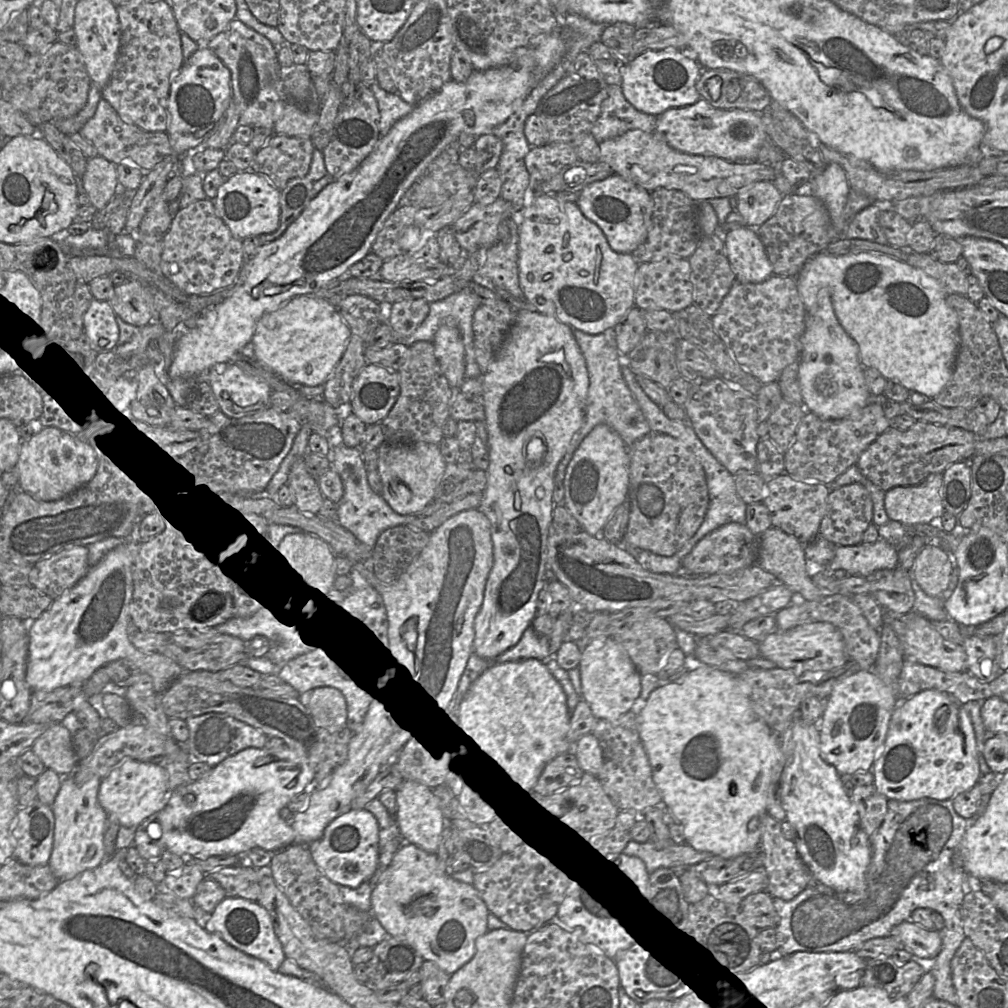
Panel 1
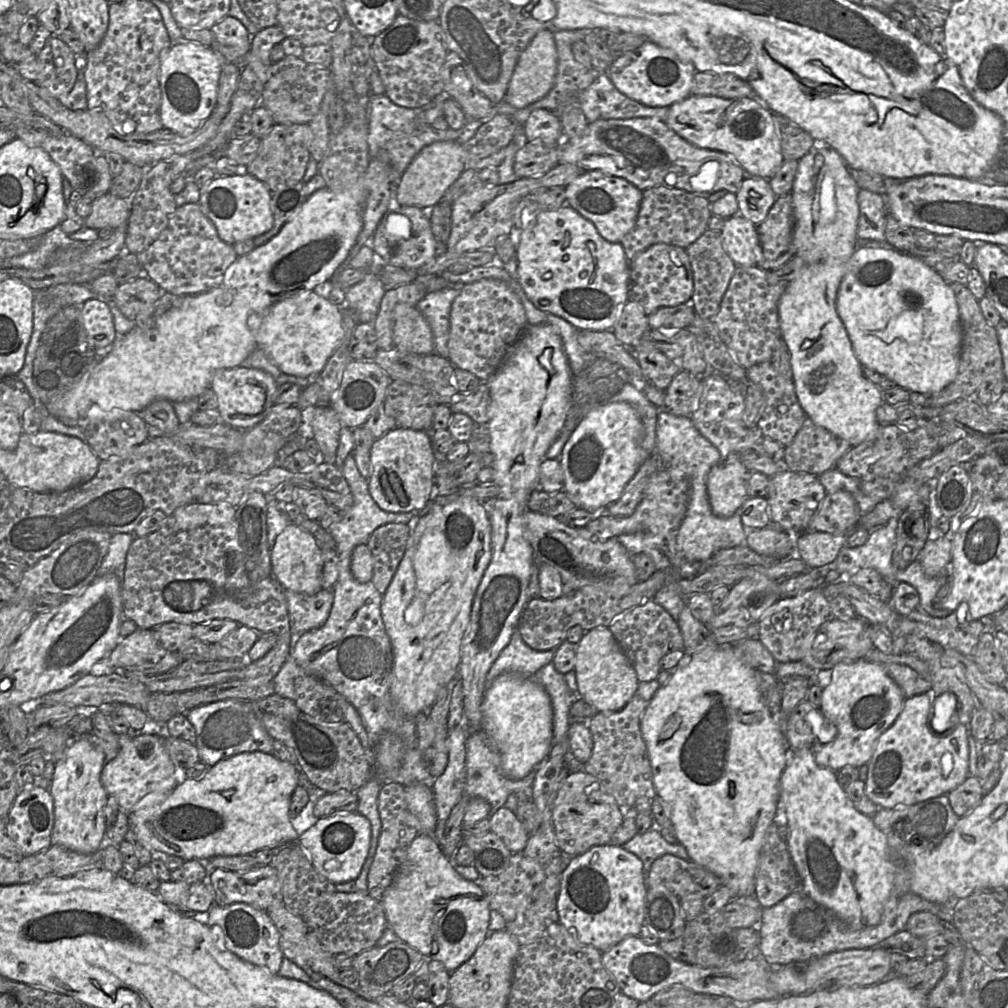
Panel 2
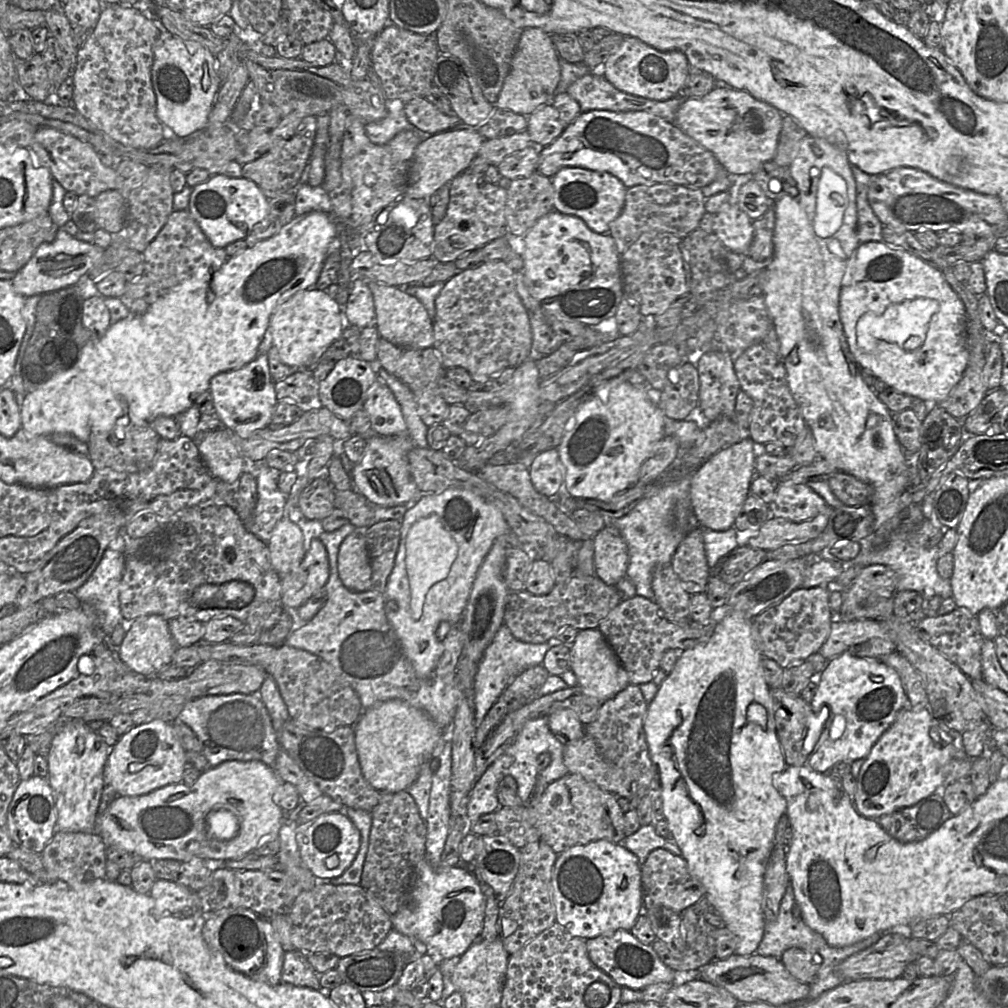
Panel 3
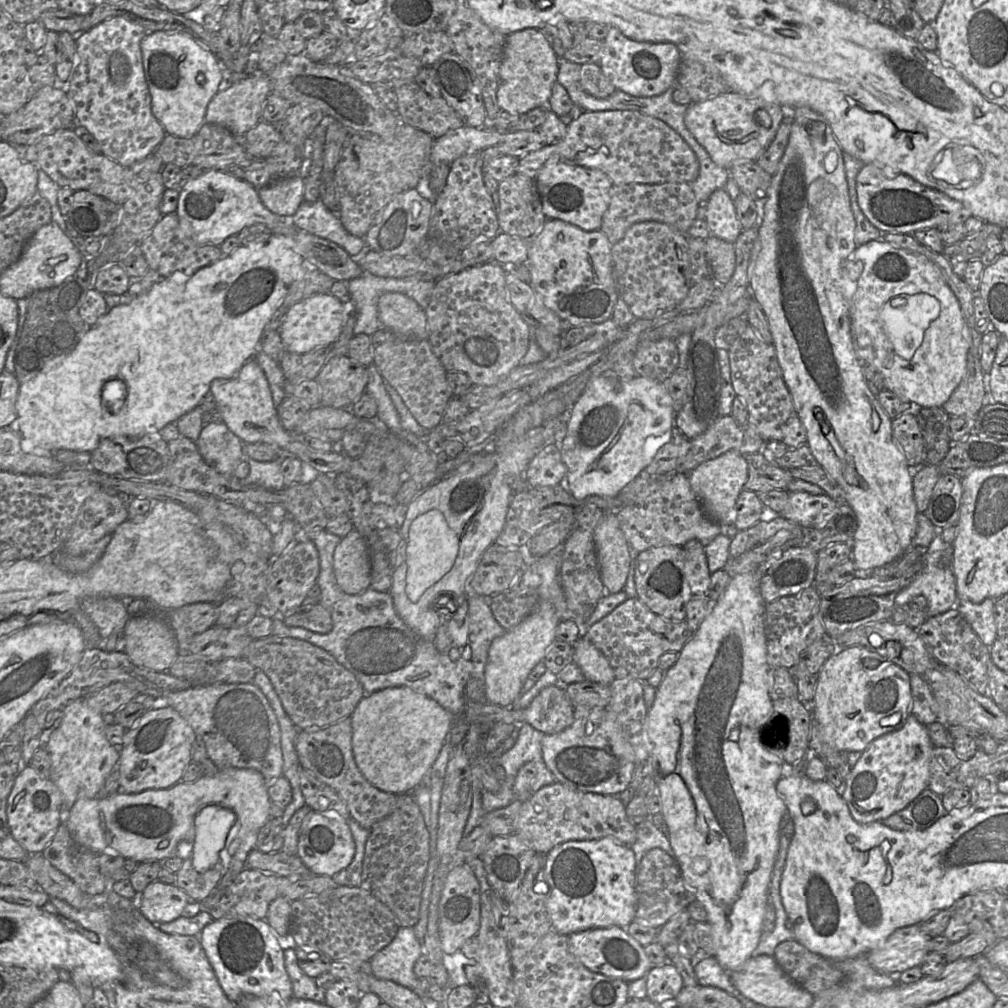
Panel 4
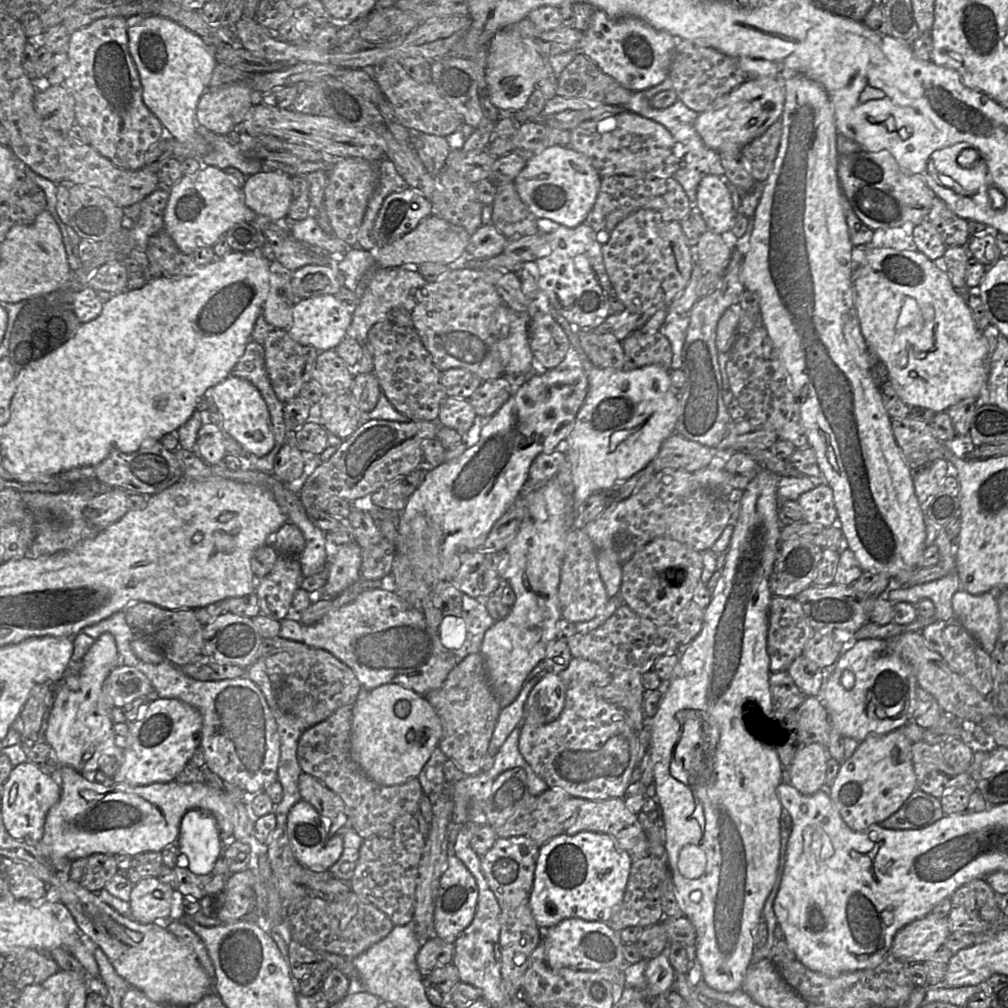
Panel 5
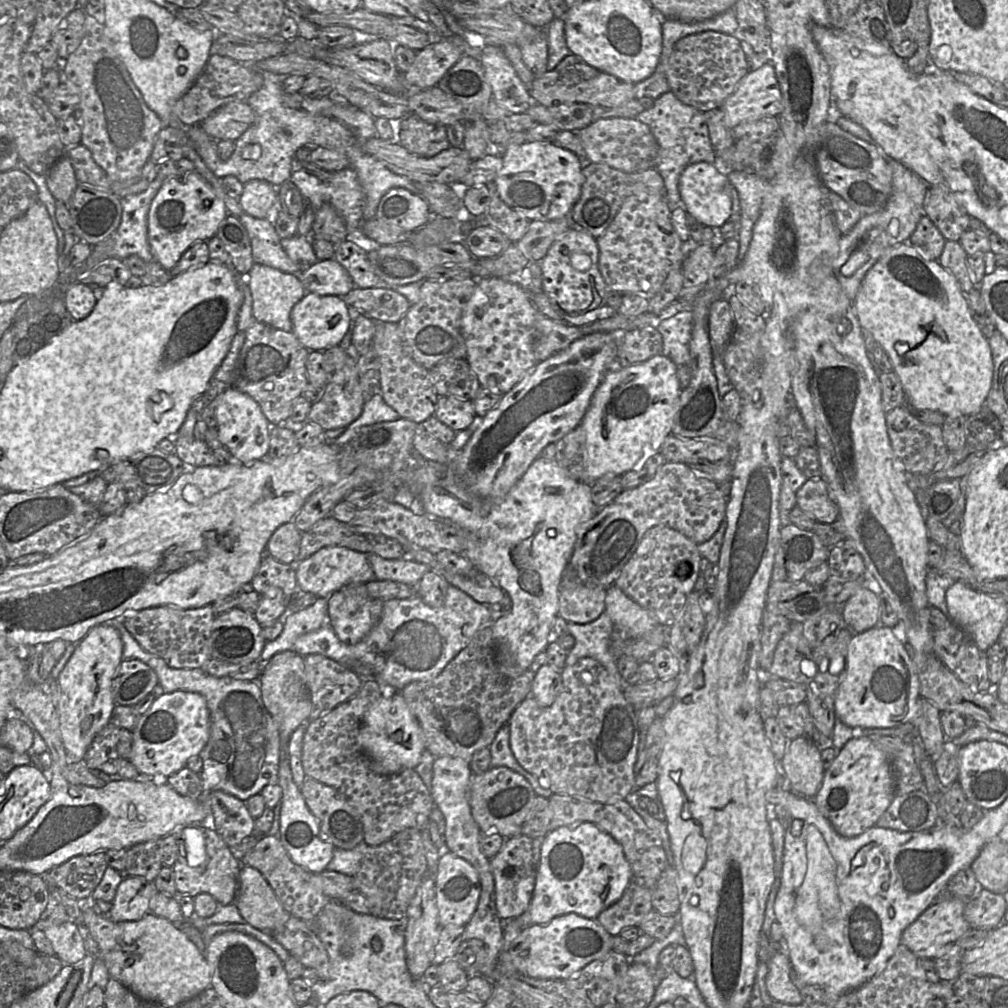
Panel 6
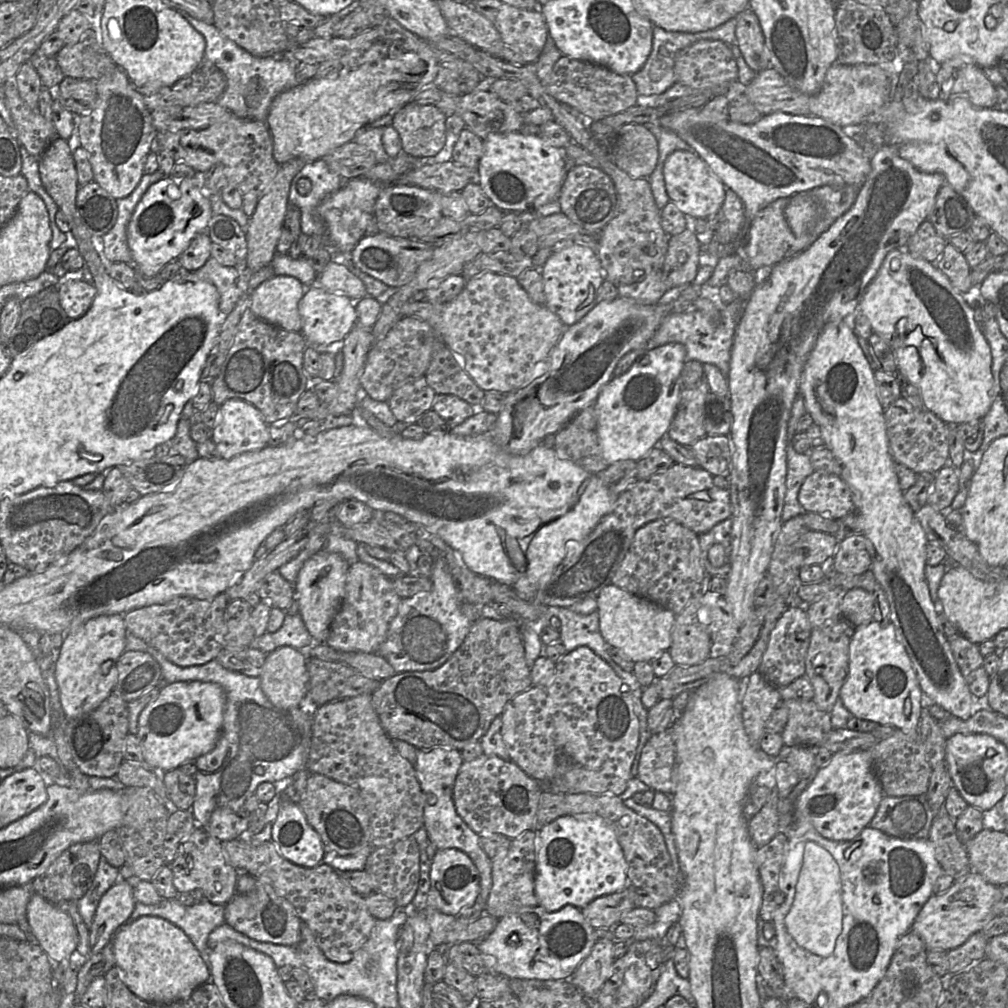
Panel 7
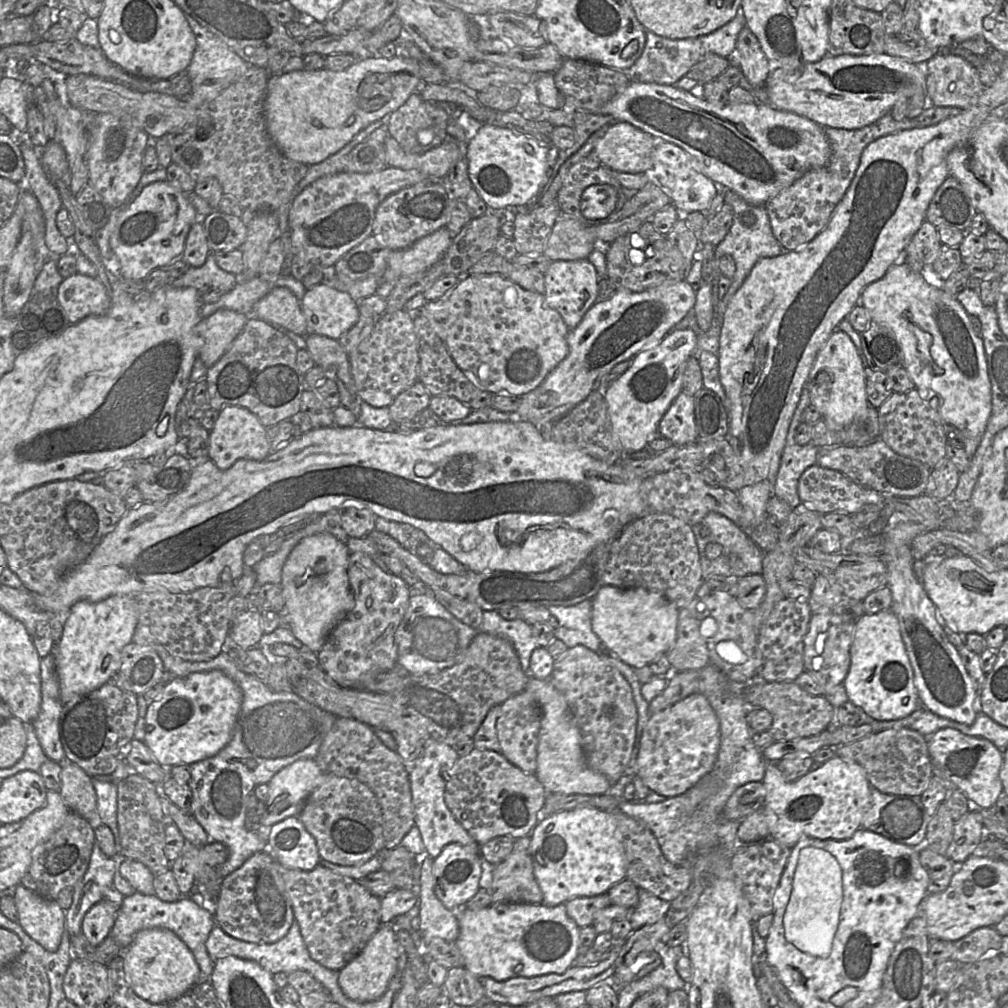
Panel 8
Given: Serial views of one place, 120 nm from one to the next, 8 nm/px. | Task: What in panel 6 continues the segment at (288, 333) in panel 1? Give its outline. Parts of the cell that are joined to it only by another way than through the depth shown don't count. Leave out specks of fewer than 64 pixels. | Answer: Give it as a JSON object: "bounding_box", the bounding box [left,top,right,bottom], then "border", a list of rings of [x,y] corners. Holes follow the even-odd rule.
{"bounding_box":[291,292,350,351],"border":[[[307,292],[291,311],[292,332],[309,351],[325,351],[339,345],[350,326],[348,305],[337,295]]]}

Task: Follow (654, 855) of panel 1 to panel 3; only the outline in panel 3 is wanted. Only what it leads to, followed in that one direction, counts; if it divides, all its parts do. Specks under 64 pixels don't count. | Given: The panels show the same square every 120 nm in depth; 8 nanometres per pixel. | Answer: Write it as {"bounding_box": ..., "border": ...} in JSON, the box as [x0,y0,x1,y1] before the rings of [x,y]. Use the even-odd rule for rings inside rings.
{"bounding_box":[618,824,682,867],"border":[[[652,824],[641,826],[637,832],[626,837],[618,844],[621,844],[621,846],[638,857],[640,867],[645,863],[650,852],[658,848],[663,848],[675,856],[682,857],[682,852],[678,845],[674,841],[667,841],[659,836]]]}

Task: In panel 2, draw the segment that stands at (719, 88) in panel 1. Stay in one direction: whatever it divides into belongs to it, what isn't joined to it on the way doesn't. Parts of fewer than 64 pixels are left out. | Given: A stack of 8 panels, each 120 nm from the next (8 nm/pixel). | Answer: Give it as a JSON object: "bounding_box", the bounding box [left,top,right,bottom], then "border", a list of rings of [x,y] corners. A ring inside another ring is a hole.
{"bounding_box":[691,72,760,101],"border":[[[695,72],[691,95],[716,96],[724,99],[748,98],[760,101],[760,97],[744,80],[733,74]]]}

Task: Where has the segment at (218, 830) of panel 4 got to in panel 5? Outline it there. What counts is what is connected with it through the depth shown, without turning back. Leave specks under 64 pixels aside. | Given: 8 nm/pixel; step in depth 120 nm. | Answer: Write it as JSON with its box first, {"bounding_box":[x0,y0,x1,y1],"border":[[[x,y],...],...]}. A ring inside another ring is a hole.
{"bounding_box":[177,809,221,874],"border":[[[197,809],[186,812],[181,820],[177,844],[180,853],[188,859],[191,872],[208,874],[221,849],[216,820]]]}

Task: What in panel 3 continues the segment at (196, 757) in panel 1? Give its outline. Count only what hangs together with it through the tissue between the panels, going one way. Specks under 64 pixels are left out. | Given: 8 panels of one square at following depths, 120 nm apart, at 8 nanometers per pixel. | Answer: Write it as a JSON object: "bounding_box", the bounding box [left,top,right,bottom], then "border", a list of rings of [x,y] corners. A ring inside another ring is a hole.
{"bounding_box":[177,693,281,769],"border":[[[234,693],[191,699],[177,720],[196,734],[202,744],[201,753],[212,767],[231,760],[258,760],[274,769],[281,746],[268,710],[258,694]]]}

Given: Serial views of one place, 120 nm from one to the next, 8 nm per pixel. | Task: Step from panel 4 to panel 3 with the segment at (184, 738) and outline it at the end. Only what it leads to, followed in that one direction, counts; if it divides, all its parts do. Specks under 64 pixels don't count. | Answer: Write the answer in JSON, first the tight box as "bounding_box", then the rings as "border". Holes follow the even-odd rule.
{"bounding_box":[104,718,185,797],"border":[[[154,718],[134,726],[110,749],[104,768],[105,784],[111,785],[119,796],[134,797],[182,783],[185,753],[172,723]]]}

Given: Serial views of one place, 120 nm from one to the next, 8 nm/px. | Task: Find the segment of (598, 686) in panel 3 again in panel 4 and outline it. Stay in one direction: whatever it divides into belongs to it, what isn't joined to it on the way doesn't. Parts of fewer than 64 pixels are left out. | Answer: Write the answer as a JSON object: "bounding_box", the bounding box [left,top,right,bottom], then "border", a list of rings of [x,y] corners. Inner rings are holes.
{"bounding_box":[573,636,616,686],"border":[[[581,636],[573,645],[573,662],[580,668],[586,681],[610,686],[616,679],[607,658],[587,639]]]}

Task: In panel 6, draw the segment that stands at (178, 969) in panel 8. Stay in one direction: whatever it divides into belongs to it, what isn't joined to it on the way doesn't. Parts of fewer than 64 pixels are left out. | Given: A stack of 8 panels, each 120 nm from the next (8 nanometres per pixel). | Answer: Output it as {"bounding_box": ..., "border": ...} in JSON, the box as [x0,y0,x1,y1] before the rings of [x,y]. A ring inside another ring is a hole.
{"bounding_box":[83,900,213,1007],"border":[[[89,900],[85,906],[83,917],[90,937],[99,948],[99,956],[96,958],[102,958],[110,976],[143,1001],[165,1007],[176,1007],[197,997],[211,986],[213,970],[205,956],[176,925],[167,919],[147,913],[137,921],[114,922],[107,915],[100,915],[92,907],[89,907]]]}

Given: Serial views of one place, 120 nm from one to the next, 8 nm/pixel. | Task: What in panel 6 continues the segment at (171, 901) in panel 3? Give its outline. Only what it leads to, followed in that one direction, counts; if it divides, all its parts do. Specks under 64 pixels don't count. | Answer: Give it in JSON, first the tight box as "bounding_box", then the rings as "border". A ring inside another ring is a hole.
{"bounding_box":[107,876,156,922],"border":[[[129,876],[119,884],[107,917],[114,922],[130,922],[143,918],[149,910],[149,902],[156,892],[154,882],[143,877]]]}

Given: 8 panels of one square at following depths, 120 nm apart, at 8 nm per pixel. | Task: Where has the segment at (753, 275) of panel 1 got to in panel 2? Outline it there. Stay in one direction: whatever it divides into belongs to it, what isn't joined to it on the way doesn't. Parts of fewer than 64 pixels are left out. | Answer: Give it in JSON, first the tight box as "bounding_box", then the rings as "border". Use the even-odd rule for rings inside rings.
{"bounding_box":[721,214,761,266],"border":[[[736,214],[725,219],[721,230],[722,244],[737,266],[758,266],[761,244],[756,225]]]}

